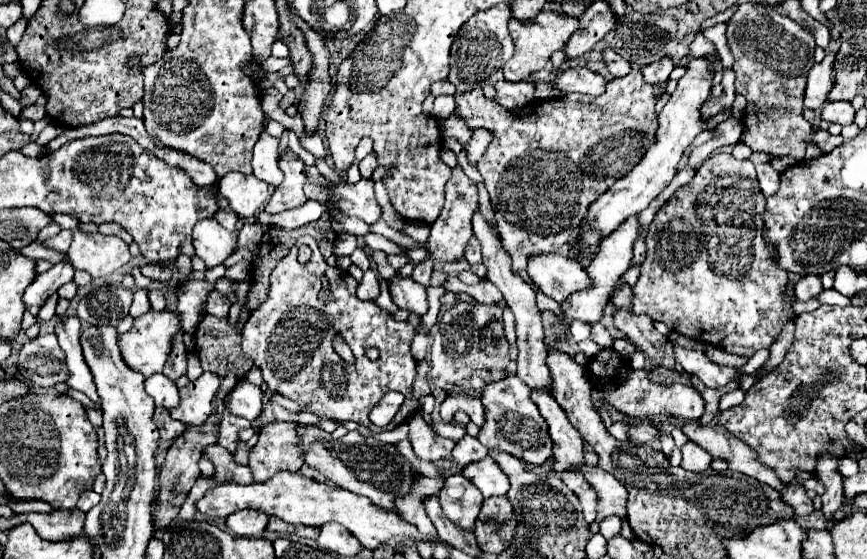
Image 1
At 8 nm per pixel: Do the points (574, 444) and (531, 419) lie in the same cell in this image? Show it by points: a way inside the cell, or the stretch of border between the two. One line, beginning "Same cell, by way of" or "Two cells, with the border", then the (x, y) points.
Two cells, with the border (531, 390), (532, 401), (536, 403), (547, 423), (555, 458)

